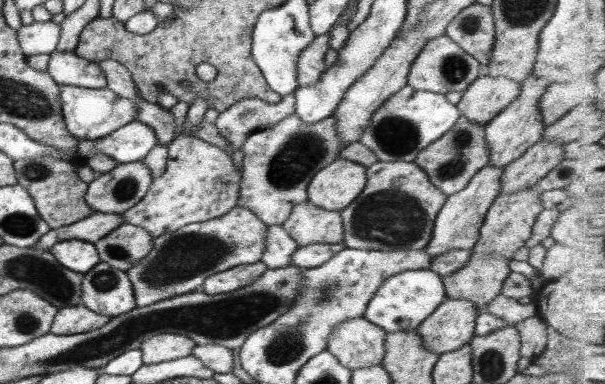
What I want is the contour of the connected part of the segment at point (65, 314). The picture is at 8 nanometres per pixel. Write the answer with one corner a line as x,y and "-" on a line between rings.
82,303
70,305
59,308
49,332
54,335
89,332
106,325
112,318
112,315
96,313

